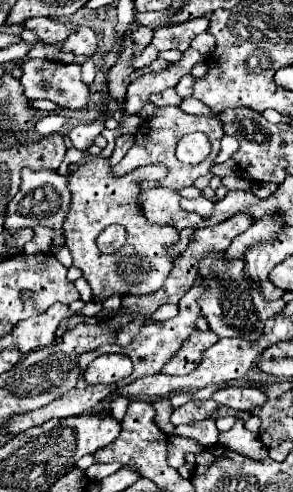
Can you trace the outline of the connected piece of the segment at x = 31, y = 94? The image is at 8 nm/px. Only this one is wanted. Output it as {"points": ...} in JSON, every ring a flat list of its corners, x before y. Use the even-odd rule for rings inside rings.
{"points":[[26,59,22,65,20,83,28,99,50,99,68,109,86,109,90,101,90,87,82,81,82,71,78,63,60,63,50,59]]}

